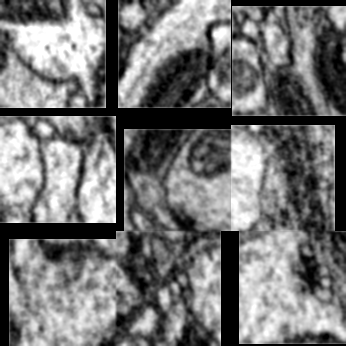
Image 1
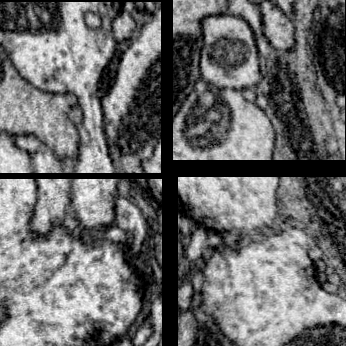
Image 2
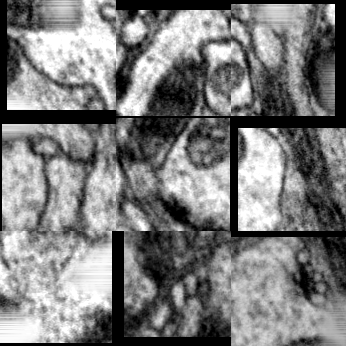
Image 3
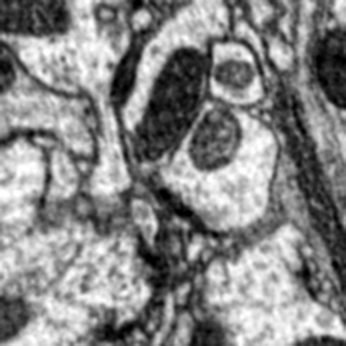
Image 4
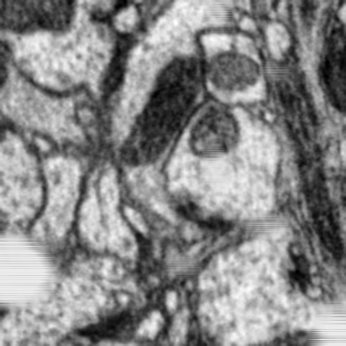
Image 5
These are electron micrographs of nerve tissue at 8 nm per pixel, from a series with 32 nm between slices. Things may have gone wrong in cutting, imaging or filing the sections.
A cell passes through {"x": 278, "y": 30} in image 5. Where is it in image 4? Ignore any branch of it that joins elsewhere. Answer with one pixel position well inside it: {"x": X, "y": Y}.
{"x": 283, "y": 57}

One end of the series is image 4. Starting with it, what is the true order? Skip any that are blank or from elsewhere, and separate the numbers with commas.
4, 2, 3, 1, 5

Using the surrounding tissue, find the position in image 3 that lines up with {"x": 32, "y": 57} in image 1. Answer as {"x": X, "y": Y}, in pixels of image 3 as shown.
{"x": 43, "y": 62}

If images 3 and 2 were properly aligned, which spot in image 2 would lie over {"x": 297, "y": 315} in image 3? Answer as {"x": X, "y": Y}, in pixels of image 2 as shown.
{"x": 310, "y": 302}

